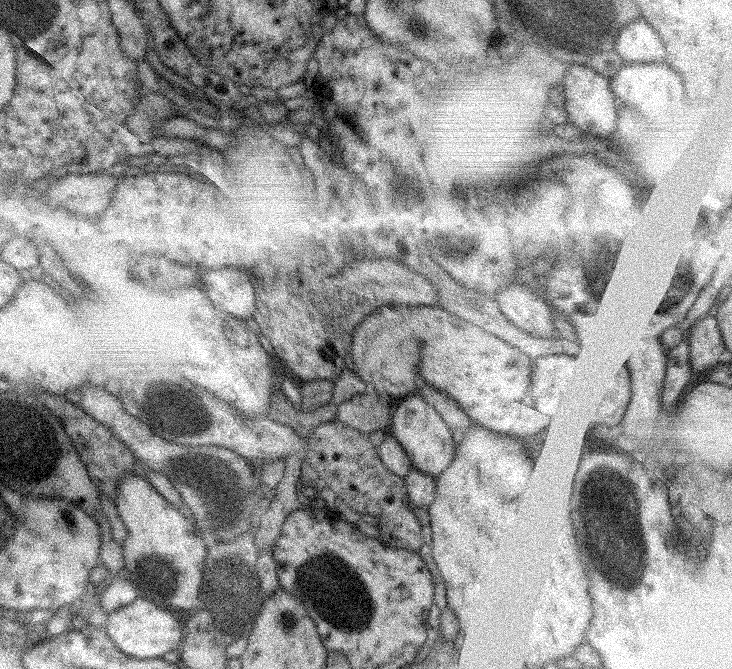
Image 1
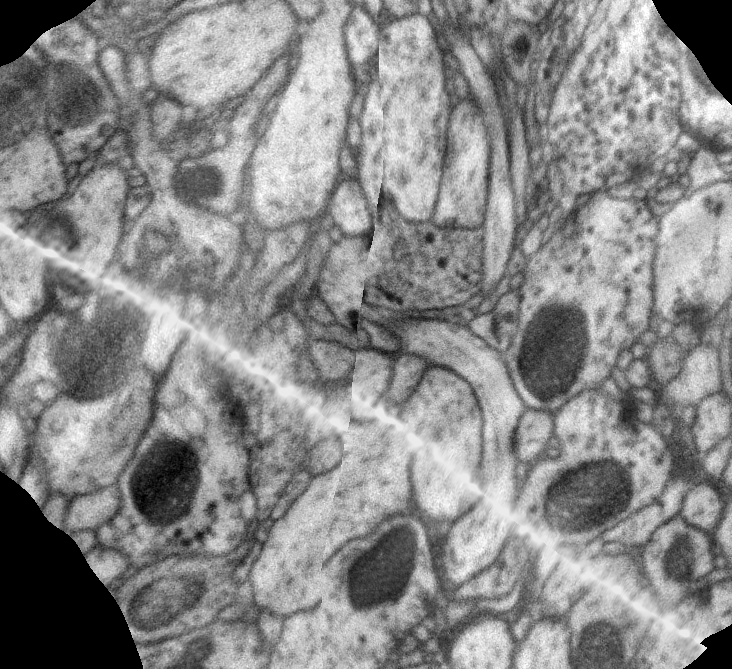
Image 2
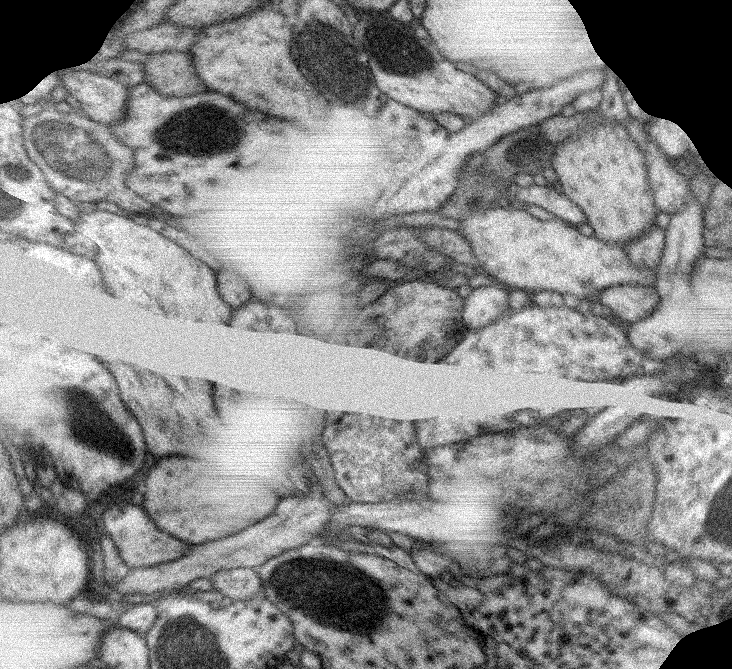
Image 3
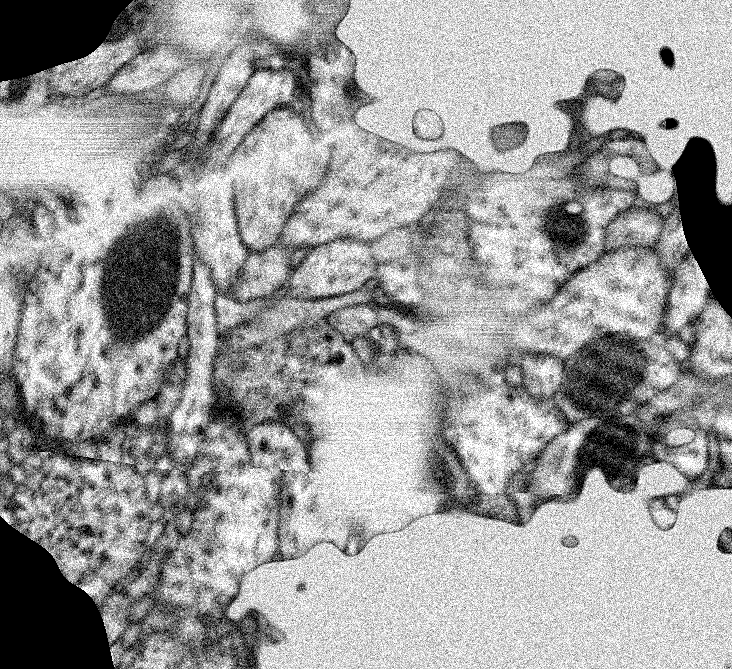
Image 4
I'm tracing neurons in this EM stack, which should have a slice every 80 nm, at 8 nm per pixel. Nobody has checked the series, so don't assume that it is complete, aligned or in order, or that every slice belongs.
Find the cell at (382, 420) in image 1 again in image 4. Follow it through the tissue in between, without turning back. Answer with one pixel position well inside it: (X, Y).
(354, 321)

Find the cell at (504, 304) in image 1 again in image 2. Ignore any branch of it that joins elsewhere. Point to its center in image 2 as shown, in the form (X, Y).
(535, 426)

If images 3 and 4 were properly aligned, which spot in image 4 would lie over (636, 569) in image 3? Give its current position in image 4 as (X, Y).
(131, 612)

